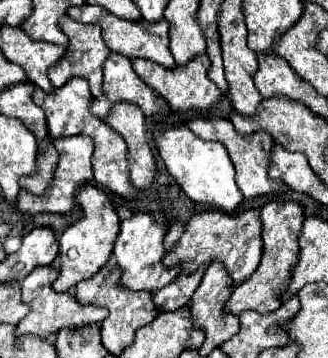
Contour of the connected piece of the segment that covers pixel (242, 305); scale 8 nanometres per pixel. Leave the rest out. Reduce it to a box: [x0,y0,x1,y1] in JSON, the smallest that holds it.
[224,200,304,314]

